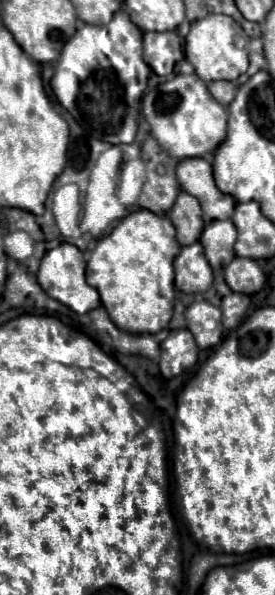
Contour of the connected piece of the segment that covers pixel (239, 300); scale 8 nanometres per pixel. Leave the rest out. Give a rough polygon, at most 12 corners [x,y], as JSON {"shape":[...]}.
{"shape":[[230,293],[220,305],[224,327],[234,329],[242,321],[250,297]]}

